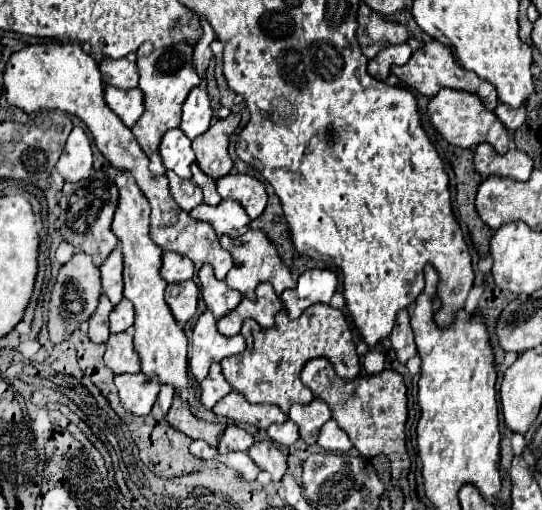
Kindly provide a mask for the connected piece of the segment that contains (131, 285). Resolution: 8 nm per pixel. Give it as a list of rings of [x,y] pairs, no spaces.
[[[123,171],[127,175],[127,185],[121,187],[119,191],[119,205],[115,211],[115,219],[111,225],[111,231],[117,235],[121,249],[123,249],[123,281],[125,281],[125,289],[123,289],[123,297],[129,299],[135,307],[135,323],[133,323],[133,343],[135,343],[135,351],[141,359],[141,371],[143,375],[151,375],[149,379],[157,377],[161,385],[171,385],[175,389],[175,393],[181,393],[183,389],[189,387],[189,375],[187,375],[187,337],[183,333],[183,329],[179,327],[179,323],[173,319],[163,293],[167,283],[159,277],[159,267],[161,267],[161,253],[163,249],[159,245],[155,245],[149,237],[149,201],[143,195],[143,191],[139,191],[137,183],[133,177],[129,177],[127,171]]]

